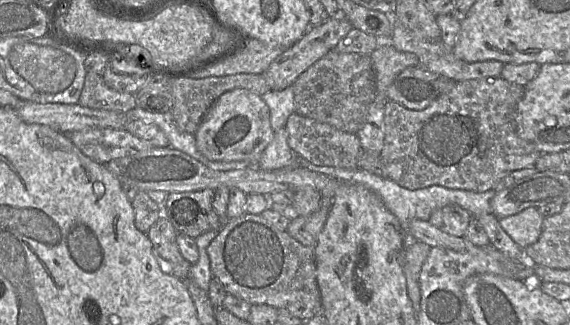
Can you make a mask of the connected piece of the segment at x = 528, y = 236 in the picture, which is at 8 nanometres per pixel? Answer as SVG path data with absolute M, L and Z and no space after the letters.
M529 207L517 214L499 219L502 228L523 249L539 239L543 221L544 217L537 207Z

